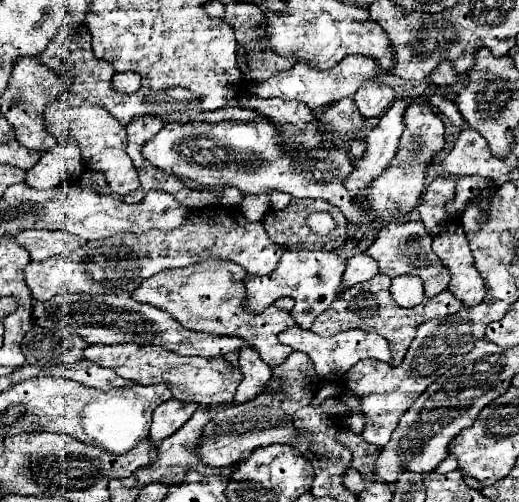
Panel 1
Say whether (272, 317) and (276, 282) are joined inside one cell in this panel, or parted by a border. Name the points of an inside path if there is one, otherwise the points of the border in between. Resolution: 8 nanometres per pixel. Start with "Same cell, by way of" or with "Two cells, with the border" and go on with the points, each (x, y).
Two cells, with the border (248, 274), (248, 277), (244, 280), (245, 289), (247, 290), (245, 305), (253, 313), (260, 313), (275, 303)

